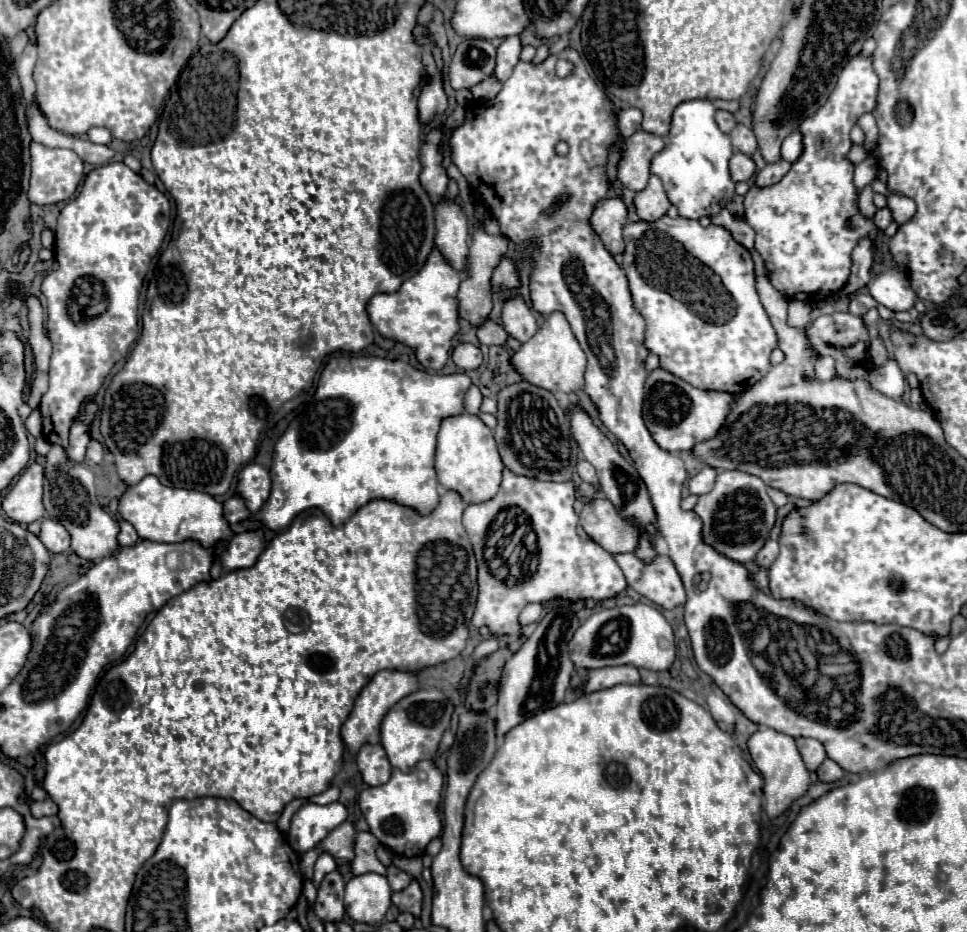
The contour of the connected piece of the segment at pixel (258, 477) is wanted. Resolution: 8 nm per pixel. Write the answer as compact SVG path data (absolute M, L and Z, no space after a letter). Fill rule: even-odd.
M248 464L238 474L236 494L244 500L246 508L254 514L270 496L270 474L260 464Z

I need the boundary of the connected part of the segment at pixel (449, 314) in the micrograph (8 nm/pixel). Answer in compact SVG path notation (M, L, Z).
M434 248L426 266L412 278L408 278L394 294L376 294L368 302L368 316L374 328L384 336L408 344L416 350L422 366L440 370L450 352L450 340L458 332L458 302L456 292L460 286L460 274L450 268L442 254Z

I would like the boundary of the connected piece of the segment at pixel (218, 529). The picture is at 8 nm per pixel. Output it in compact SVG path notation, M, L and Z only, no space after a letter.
M144 476L138 484L128 486L118 500L122 520L130 522L138 536L154 542L184 542L196 540L202 546L218 546L218 550L232 538L232 530L222 514L222 504L206 492L168 488L156 476Z

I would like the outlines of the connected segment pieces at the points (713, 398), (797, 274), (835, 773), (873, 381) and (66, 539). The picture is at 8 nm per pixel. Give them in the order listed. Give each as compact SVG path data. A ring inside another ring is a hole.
M662 368L648 374L644 390L646 428L650 430L656 444L668 452L686 452L692 450L694 444L710 440L710 436L714 436L714 432L722 428L722 420L726 420L726 412L730 412L734 404L734 394L698 390Z
M854 56L842 70L828 102L822 108L818 108L818 112L812 118L806 118L800 124L800 132L804 136L804 154L800 156L800 160L792 164L790 172L778 184L766 188L754 184L744 196L744 218L756 232L756 250L766 264L768 278L772 286L790 300L802 300L816 306L824 302L824 298L830 298L848 282L852 248L858 244L862 236L876 238L878 234L874 222L864 218L856 208L856 188L852 184L854 164L846 158L846 152L852 146L848 136L850 128L856 124L860 114L874 110L876 94L878 76L872 68L872 58Z
M826 758L816 772L818 772L818 778L822 782L836 782L836 780L840 780L844 776L844 770L830 758Z
M888 358L882 366L874 368L874 376L870 376L870 386L876 392L882 392L884 396L902 400L904 388L906 388L906 378L904 378L904 372L898 368L896 360Z
M46 518L42 522L40 540L50 552L66 552L66 550L70 550L70 534L66 532L66 528L62 524L58 524L58 522L50 520L50 518Z

